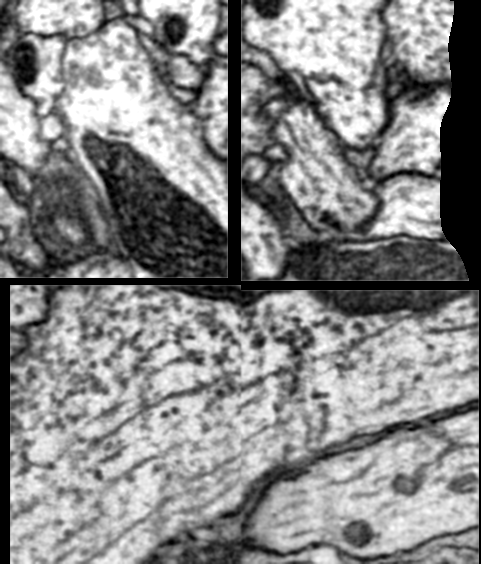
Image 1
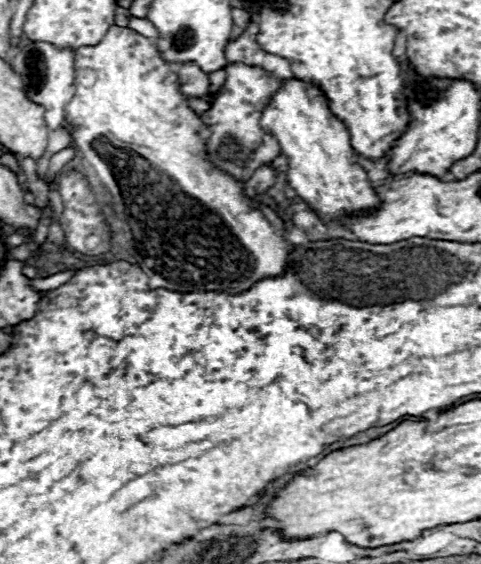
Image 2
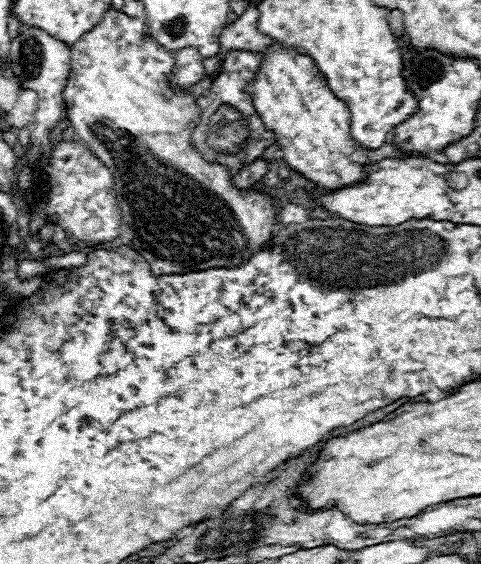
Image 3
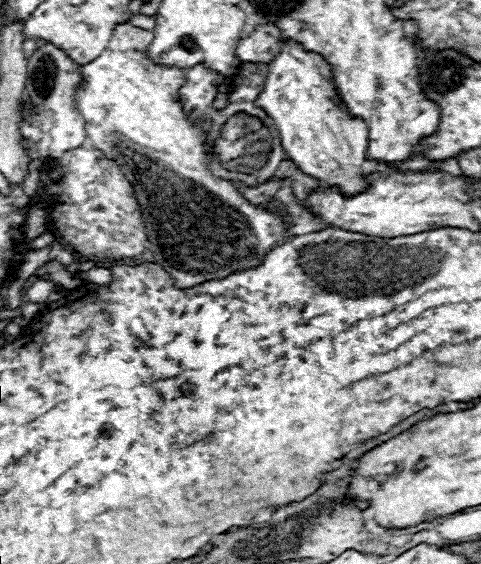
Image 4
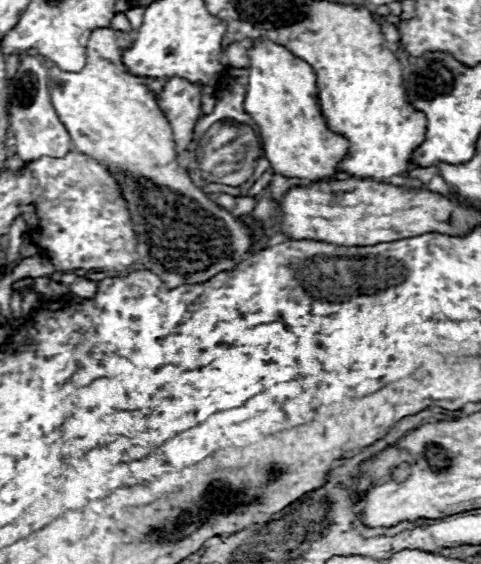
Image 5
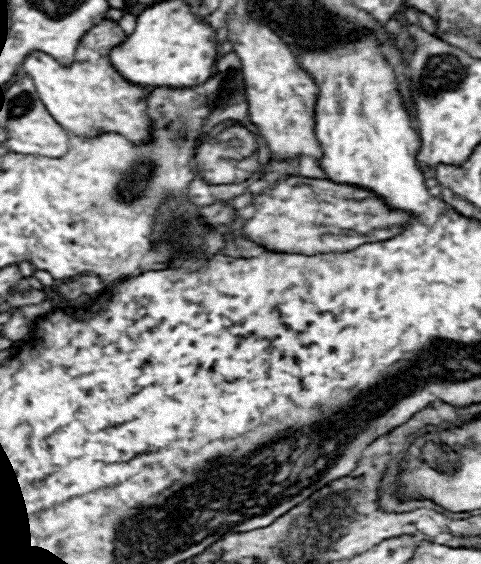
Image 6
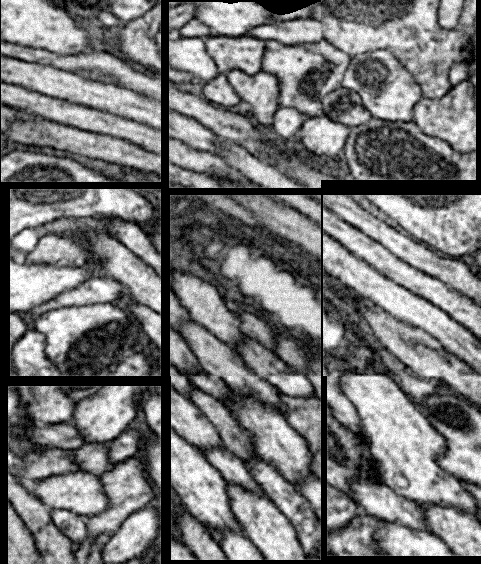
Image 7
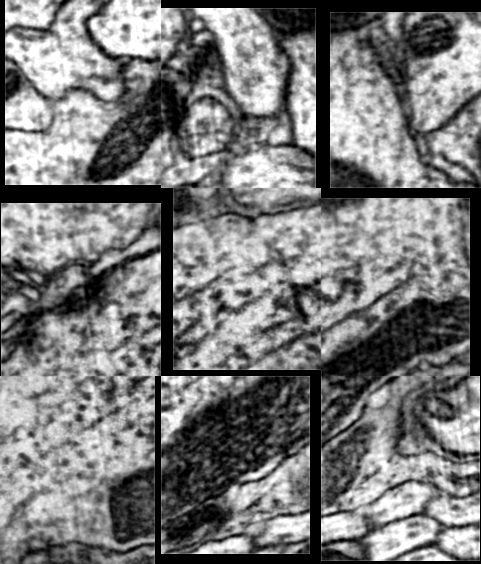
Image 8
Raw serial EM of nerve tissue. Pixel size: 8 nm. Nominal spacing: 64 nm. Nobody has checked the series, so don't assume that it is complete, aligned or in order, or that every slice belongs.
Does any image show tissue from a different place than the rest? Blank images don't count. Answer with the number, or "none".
7

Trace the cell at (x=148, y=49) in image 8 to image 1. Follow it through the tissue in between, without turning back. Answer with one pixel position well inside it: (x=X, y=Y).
(x=185, y=4)

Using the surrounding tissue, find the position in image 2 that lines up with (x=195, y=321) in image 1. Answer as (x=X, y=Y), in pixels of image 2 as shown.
(x=186, y=319)

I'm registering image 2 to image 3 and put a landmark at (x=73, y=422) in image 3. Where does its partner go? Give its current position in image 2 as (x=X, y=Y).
(x=74, y=440)

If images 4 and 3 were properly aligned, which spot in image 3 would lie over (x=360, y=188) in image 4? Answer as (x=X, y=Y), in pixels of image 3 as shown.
(x=342, y=177)

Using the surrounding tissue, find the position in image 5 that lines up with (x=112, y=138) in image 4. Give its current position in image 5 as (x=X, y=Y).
(x=97, y=144)

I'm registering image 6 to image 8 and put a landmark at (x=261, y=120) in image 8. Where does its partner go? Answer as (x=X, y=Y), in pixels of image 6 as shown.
(x=284, y=150)

